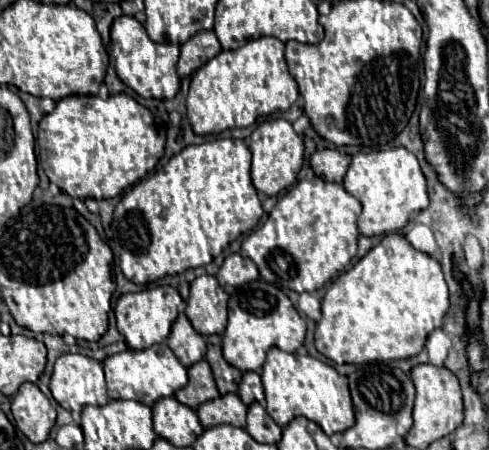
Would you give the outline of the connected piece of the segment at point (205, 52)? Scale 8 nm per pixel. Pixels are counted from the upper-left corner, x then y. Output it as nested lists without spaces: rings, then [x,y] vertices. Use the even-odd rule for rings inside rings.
[[[202,31],[190,37],[180,47],[180,61],[178,61],[178,75],[190,77],[194,71],[198,71],[202,65],[206,65],[210,59],[214,59],[222,51],[220,41],[212,31]]]

